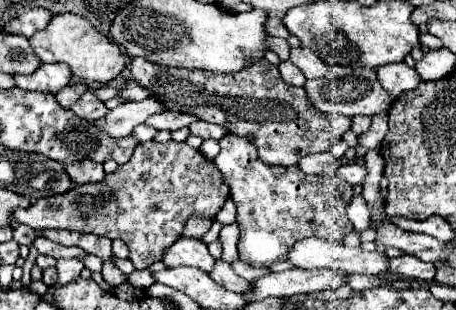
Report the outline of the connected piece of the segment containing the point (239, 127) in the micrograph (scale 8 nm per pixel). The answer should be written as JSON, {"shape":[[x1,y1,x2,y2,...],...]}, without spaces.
{"shape":[[142,57,132,59,132,77,136,83,146,87,150,95,160,101,168,111,178,111,178,113,192,113,198,115,202,121,208,123,218,123,226,127,230,133,248,137,256,147,258,155,264,163,268,165,296,165,304,155,318,153,318,151,328,151,330,145,342,137,344,131,350,129,352,119,344,115,326,115,318,111,310,99,306,97,306,91,302,87,292,87,286,85,278,73,278,67,270,65,266,67,266,59,238,71,238,73,212,73,212,71,200,71,200,69,176,69,176,67,162,67,154,65]]}

